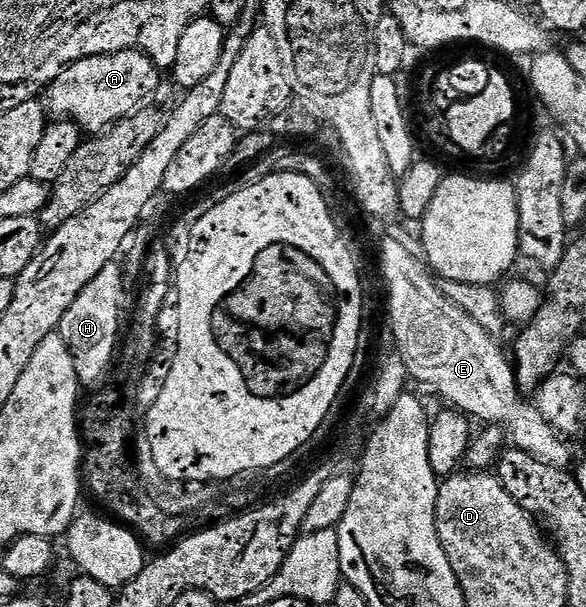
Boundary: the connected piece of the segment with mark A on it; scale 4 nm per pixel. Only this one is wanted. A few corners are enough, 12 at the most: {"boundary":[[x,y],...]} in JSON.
{"boundary":[[137,49],[68,64],[46,88],[55,120],[101,133],[158,88]]}

